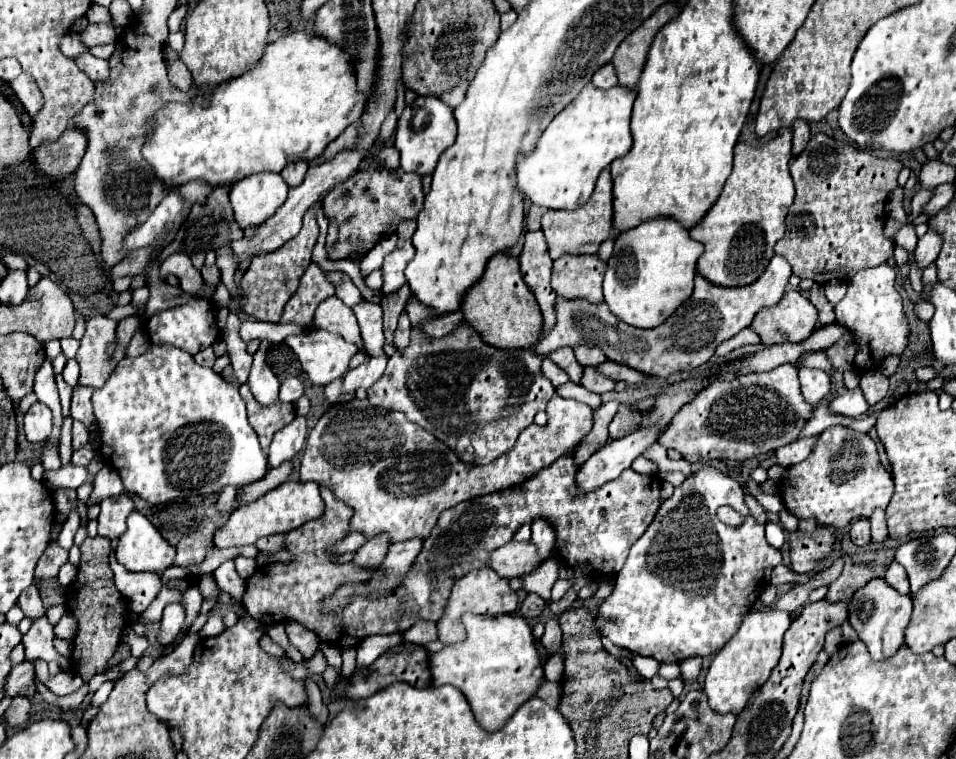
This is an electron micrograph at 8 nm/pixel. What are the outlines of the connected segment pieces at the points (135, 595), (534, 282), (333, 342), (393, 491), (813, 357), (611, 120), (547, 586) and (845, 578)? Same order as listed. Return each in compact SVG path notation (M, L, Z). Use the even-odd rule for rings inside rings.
M114 554L110 556L110 566L114 570L116 588L120 590L120 594L128 602L128 608L132 612L136 612L136 614L142 614L152 604L152 600L158 596L158 592L160 592L160 586L162 586L160 576L126 572L124 566L120 566L116 562Z
M526 232L524 250L520 254L520 272L526 282L526 286L534 292L542 316L544 316L544 332L552 330L556 324L556 292L550 286L550 270L552 270L552 258L548 256L548 248L544 242L544 234L538 232Z
M308 330L302 336L288 336L286 344L300 358L302 370L316 386L326 386L346 374L356 346L328 330Z
M554 394L546 411L548 424L528 426L510 452L488 466L464 466L448 446L412 424L402 412L390 412L372 406L366 398L354 398L348 404L328 408L308 434L300 480L328 486L340 500L354 508L350 532L364 532L366 538L386 532L392 542L416 536L428 538L442 510L476 496L512 488L550 466L556 458L576 454L592 430L592 408Z
M814 352L814 354L808 354L802 362L800 362L800 366L804 366L804 368L820 368L820 370L824 370L826 374L830 374L830 378L832 378L832 388L830 388L830 392L836 392L834 390L834 372L830 372L830 360L828 360L828 356L824 354L824 352Z
M594 84L584 86L574 102L550 122L536 150L518 158L518 190L532 204L544 208L572 210L582 206L594 192L600 172L632 148L630 112L634 98L636 88L616 86L602 90Z
M548 560L544 568L538 568L536 572L524 576L524 588L526 592L536 592L544 600L550 600L550 590L558 578L558 562Z
M846 558L846 566L844 572L838 576L838 580L834 580L830 584L828 602L840 602L840 600L848 600L854 596L856 590L860 590L864 586L864 582L872 580L872 578L884 578L888 566L874 566L874 564L852 564L850 558Z

